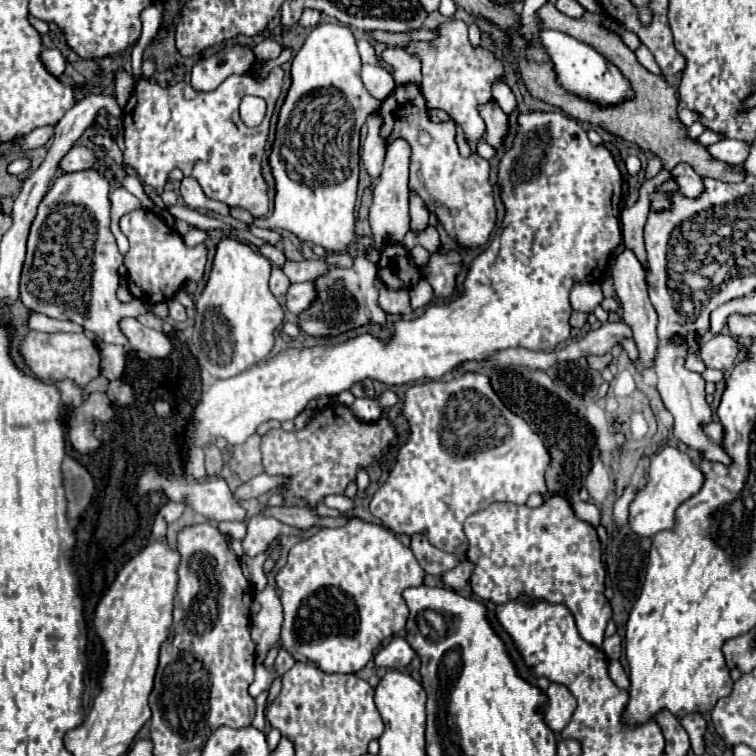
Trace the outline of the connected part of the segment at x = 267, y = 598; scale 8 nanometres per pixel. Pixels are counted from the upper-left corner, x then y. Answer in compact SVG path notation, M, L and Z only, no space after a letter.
M266 587L262 593L256 595L258 603L262 605L260 613L252 617L252 641L256 643L256 661L262 663L272 647L280 643L280 629L282 629L282 605L274 591L274 587Z

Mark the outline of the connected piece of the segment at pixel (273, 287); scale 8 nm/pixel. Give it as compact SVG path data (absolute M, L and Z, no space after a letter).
M274 267L274 269L272 269L272 275L270 275L270 291L274 293L274 297L276 297L278 301L282 301L282 293L286 293L288 285L290 285L290 281L288 281L288 277L282 273L282 269L280 269L280 267Z

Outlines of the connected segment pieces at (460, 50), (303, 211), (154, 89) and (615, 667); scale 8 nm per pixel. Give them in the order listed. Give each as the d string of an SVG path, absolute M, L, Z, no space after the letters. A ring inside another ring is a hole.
M446 21L440 25L440 37L434 41L420 41L408 45L410 53L418 53L422 57L422 95L428 107L444 109L466 133L466 139L478 141L486 125L478 115L478 105L492 99L490 83L494 79L502 81L502 63L494 59L494 55L482 47L474 49L468 41L468 25L464 21Z
M322 23L314 27L304 47L296 53L292 61L292 83L288 87L286 99L280 107L276 123L276 139L272 143L272 153L268 157L272 177L276 181L274 210L267 218L254 218L257 227L286 229L302 241L322 245L328 251L346 251L354 241L354 205L358 187L358 149L360 149L360 127L366 115L380 109L380 101L374 99L360 81L360 55L356 49L356 39L350 29Z
M274 67L262 83L250 75L230 75L212 93L198 93L184 81L160 87L158 83L140 79L122 117L126 137L124 161L158 193L164 190L172 169L178 167L186 177L192 175L200 181L208 199L222 201L228 207L238 205L254 217L262 217L268 211L268 195L266 181L260 175L260 161L264 157L270 115L280 95L282 77L284 71L280 67ZM244 95L262 97L268 105L266 117L258 127L246 127L238 117Z
M610 661L610 667L608 667L608 671L610 671L610 679L618 685L618 687L622 687L622 689L628 689L628 675L624 673L624 669L622 669L622 665L620 665L620 661Z

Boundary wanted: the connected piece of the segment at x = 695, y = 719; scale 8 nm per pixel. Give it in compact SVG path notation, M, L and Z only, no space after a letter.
M688 713L686 717L680 719L682 727L688 731L690 735L690 743L692 743L692 751L696 755L702 755L704 753L704 733L706 733L706 719L700 715L700 713Z

